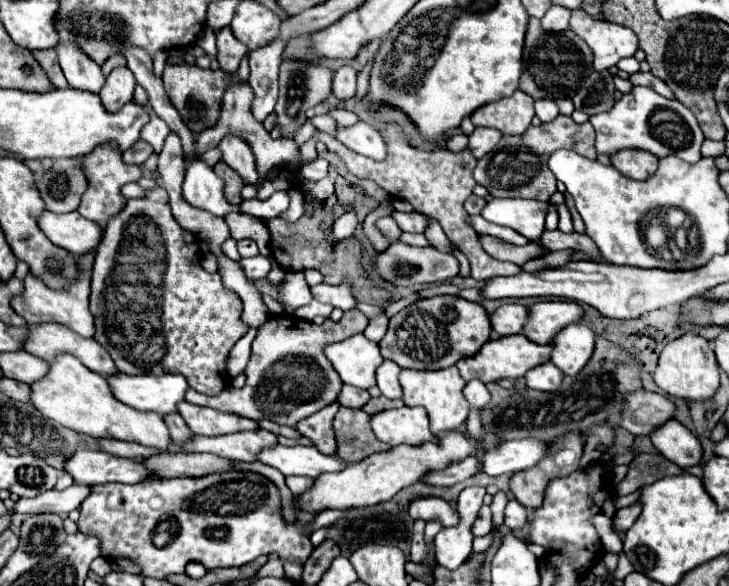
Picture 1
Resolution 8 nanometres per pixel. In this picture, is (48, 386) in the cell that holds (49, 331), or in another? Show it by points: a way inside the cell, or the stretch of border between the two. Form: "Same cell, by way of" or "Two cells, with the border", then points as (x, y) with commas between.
Two cells, with the border (47, 361), (53, 360), (55, 355), (68, 353), (80, 360), (92, 372), (97, 372), (105, 377)

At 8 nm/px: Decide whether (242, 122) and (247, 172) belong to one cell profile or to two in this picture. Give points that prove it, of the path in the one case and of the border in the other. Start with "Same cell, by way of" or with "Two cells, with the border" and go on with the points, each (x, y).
Two cells, with the border (218, 147), (220, 142), (229, 135), (237, 136), (244, 140), (252, 149), (253, 159), (255, 159), (256, 163), (256, 172), (259, 177)

